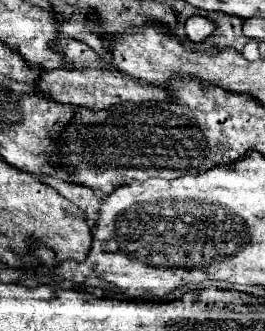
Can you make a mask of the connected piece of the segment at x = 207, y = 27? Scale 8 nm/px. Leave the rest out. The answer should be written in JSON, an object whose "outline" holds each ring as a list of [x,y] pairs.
{"outline":[[[190,16],[186,20],[186,36],[188,36],[188,40],[192,40],[196,44],[210,38],[214,34],[214,30],[216,30],[216,24],[206,16]]]}

